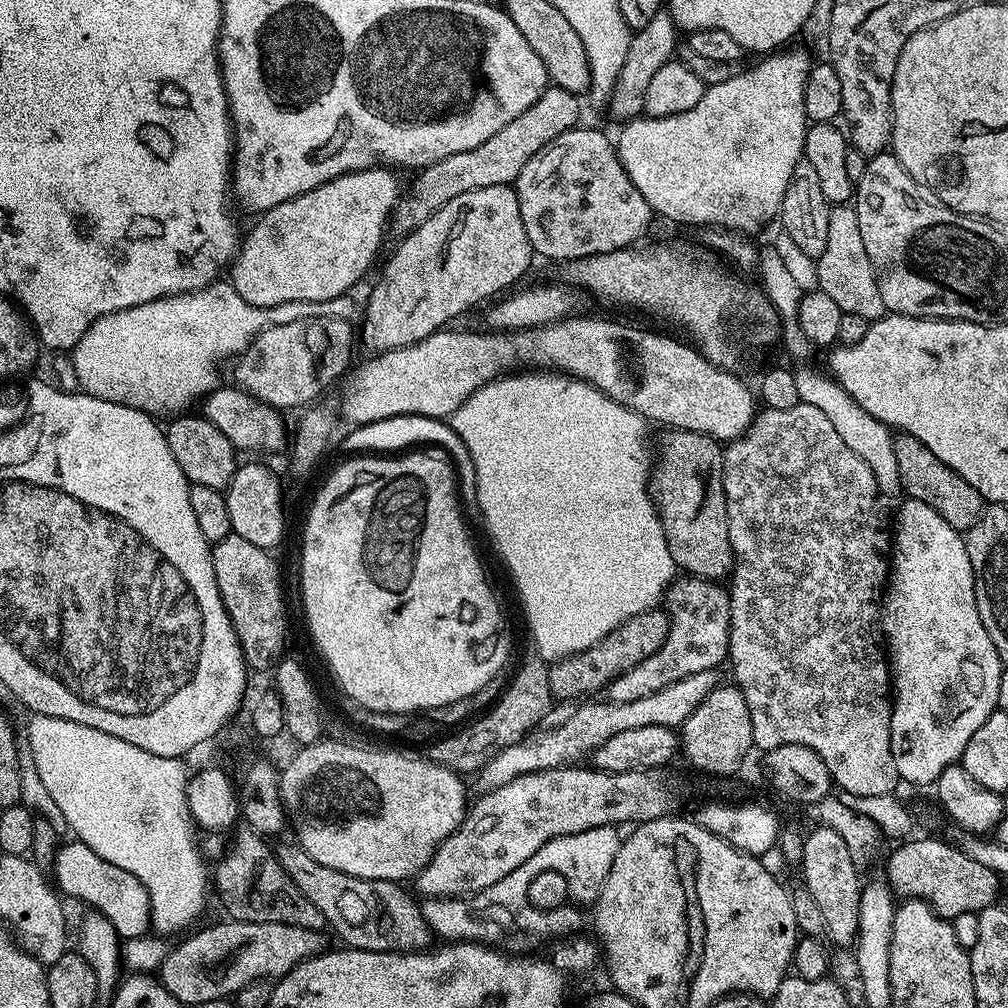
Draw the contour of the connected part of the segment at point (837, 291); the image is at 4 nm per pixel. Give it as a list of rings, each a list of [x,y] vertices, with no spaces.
[[[851,203],[833,204],[828,209],[830,227],[826,229],[826,250],[816,260],[816,279],[819,291],[830,294],[830,299],[846,314],[859,314],[868,321],[879,320],[886,309],[878,290],[876,275],[858,230],[858,214]]]

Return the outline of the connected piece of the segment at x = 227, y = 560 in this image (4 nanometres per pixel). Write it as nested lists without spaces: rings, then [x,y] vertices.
[[[234,535],[222,538],[222,542],[211,545],[211,549],[218,594],[222,594],[244,662],[252,670],[271,669],[285,655],[284,635],[288,632],[288,620],[284,617],[284,588],[280,585],[280,568],[273,553]]]

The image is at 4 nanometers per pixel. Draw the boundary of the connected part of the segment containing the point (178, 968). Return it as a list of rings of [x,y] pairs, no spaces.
[[[225,919],[225,924],[212,924],[201,932],[193,931],[193,936],[185,935],[184,941],[169,947],[165,960],[159,966],[158,979],[160,985],[171,996],[178,998],[181,1006],[198,1006],[202,1002],[214,1002],[235,997],[248,984],[256,980],[279,978],[294,970],[304,960],[318,956],[325,951],[323,931],[306,930],[302,926],[286,926],[278,922],[246,922],[245,920]]]

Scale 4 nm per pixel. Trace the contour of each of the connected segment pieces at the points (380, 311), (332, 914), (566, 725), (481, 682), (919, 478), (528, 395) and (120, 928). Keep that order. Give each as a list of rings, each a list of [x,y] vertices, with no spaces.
[[[491,184],[458,194],[401,240],[385,262],[368,305],[362,308],[362,344],[372,354],[422,342],[475,304],[483,305],[507,293],[534,261],[512,184]]]
[[[295,842],[289,844],[275,845],[274,851],[282,870],[322,910],[324,923],[330,929],[333,928],[341,936],[343,943],[349,948],[358,950],[374,950],[375,952],[411,952],[413,950],[424,950],[434,940],[434,934],[426,922],[424,915],[420,913],[420,904],[412,901],[411,896],[395,880],[367,880],[366,878],[354,878],[350,874],[342,874],[338,870],[330,870],[330,866],[322,866],[322,862],[314,862]]]
[[[715,668],[710,670],[698,670],[698,674],[690,674],[686,678],[678,678],[678,682],[670,682],[670,686],[662,686],[662,690],[654,690],[650,694],[646,694],[646,698],[636,698],[634,702],[603,702],[604,704],[588,704],[592,702],[584,702],[579,709],[578,707],[572,711],[570,718],[566,718],[566,722],[562,722],[562,726],[557,728],[541,727],[539,730],[531,731],[520,741],[508,745],[495,756],[489,758],[483,768],[478,772],[480,778],[481,789],[498,788],[510,782],[514,778],[518,778],[524,774],[531,772],[541,772],[542,770],[550,770],[551,768],[566,768],[575,765],[583,758],[591,757],[592,752],[598,746],[602,746],[602,742],[610,742],[610,738],[614,738],[614,734],[622,734],[622,730],[638,730],[641,726],[666,726],[667,728],[679,729],[688,720],[690,713],[706,699],[707,695],[716,687],[722,684],[721,673]]]
[[[412,450],[407,454],[396,454],[386,460],[380,454],[364,454],[359,458],[348,458],[345,464],[340,464],[328,476],[328,481],[321,486],[316,492],[316,497],[312,500],[312,509],[308,512],[308,521],[304,524],[304,553],[300,556],[300,592],[304,595],[304,616],[308,619],[308,632],[312,635],[312,640],[316,643],[318,651],[324,655],[324,660],[328,663],[328,668],[332,671],[332,676],[336,679],[336,684],[349,696],[353,701],[353,705],[365,708],[366,710],[374,710],[375,712],[403,712],[405,714],[413,714],[412,712],[427,713],[429,708],[434,706],[446,706],[450,702],[458,702],[467,696],[475,696],[478,690],[482,690],[482,686],[486,686],[486,682],[490,682],[495,676],[501,675],[505,670],[504,663],[508,660],[508,632],[504,629],[504,616],[500,613],[500,604],[496,601],[496,596],[492,593],[492,584],[488,581],[488,576],[484,573],[484,568],[480,565],[480,556],[476,553],[476,548],[472,545],[472,536],[468,533],[468,528],[464,525],[466,520],[465,509],[462,507],[461,495],[458,491],[457,477],[454,475],[454,468],[447,459],[439,460],[436,456],[427,456],[427,451]]]
[[[897,435],[894,439],[894,455],[898,461],[898,474],[902,478],[905,497],[926,502],[926,506],[938,510],[938,514],[942,514],[942,518],[946,518],[946,522],[950,522],[950,526],[954,526],[954,530],[961,534],[967,533],[974,522],[978,522],[986,507],[984,497],[978,494],[978,490],[974,490],[974,486],[970,486],[970,482],[966,482],[966,478],[950,470],[950,466],[946,466],[946,462],[942,462],[938,454],[926,450],[926,446],[918,442],[918,438]]]
[[[520,370],[515,374],[505,374],[498,380],[484,384],[458,410],[452,413],[450,425],[462,438],[470,457],[474,462],[477,475],[477,505],[481,507],[480,516],[500,551],[506,567],[512,571],[512,580],[516,583],[516,592],[524,603],[524,616],[528,619],[528,628],[532,631],[531,643],[547,662],[564,660],[567,656],[578,654],[590,646],[594,646],[610,630],[624,624],[630,617],[655,608],[665,599],[668,586],[677,575],[678,569],[674,558],[670,558],[670,546],[666,542],[664,523],[660,521],[660,511],[652,499],[650,491],[650,473],[654,468],[654,460],[648,457],[648,448],[644,443],[648,440],[649,421],[639,416],[633,408],[622,406],[611,400],[605,392],[600,392],[593,384],[585,380],[577,380],[562,372],[551,370]]]
[[[69,839],[69,844],[61,843],[56,849],[56,860],[51,864],[51,871],[56,871],[54,884],[65,897],[73,896],[89,909],[102,913],[108,919],[110,926],[120,936],[121,941],[149,935],[152,926],[152,911],[150,910],[150,894],[130,870],[122,870],[122,866],[114,866],[114,862],[106,862],[90,846],[81,840]]]

